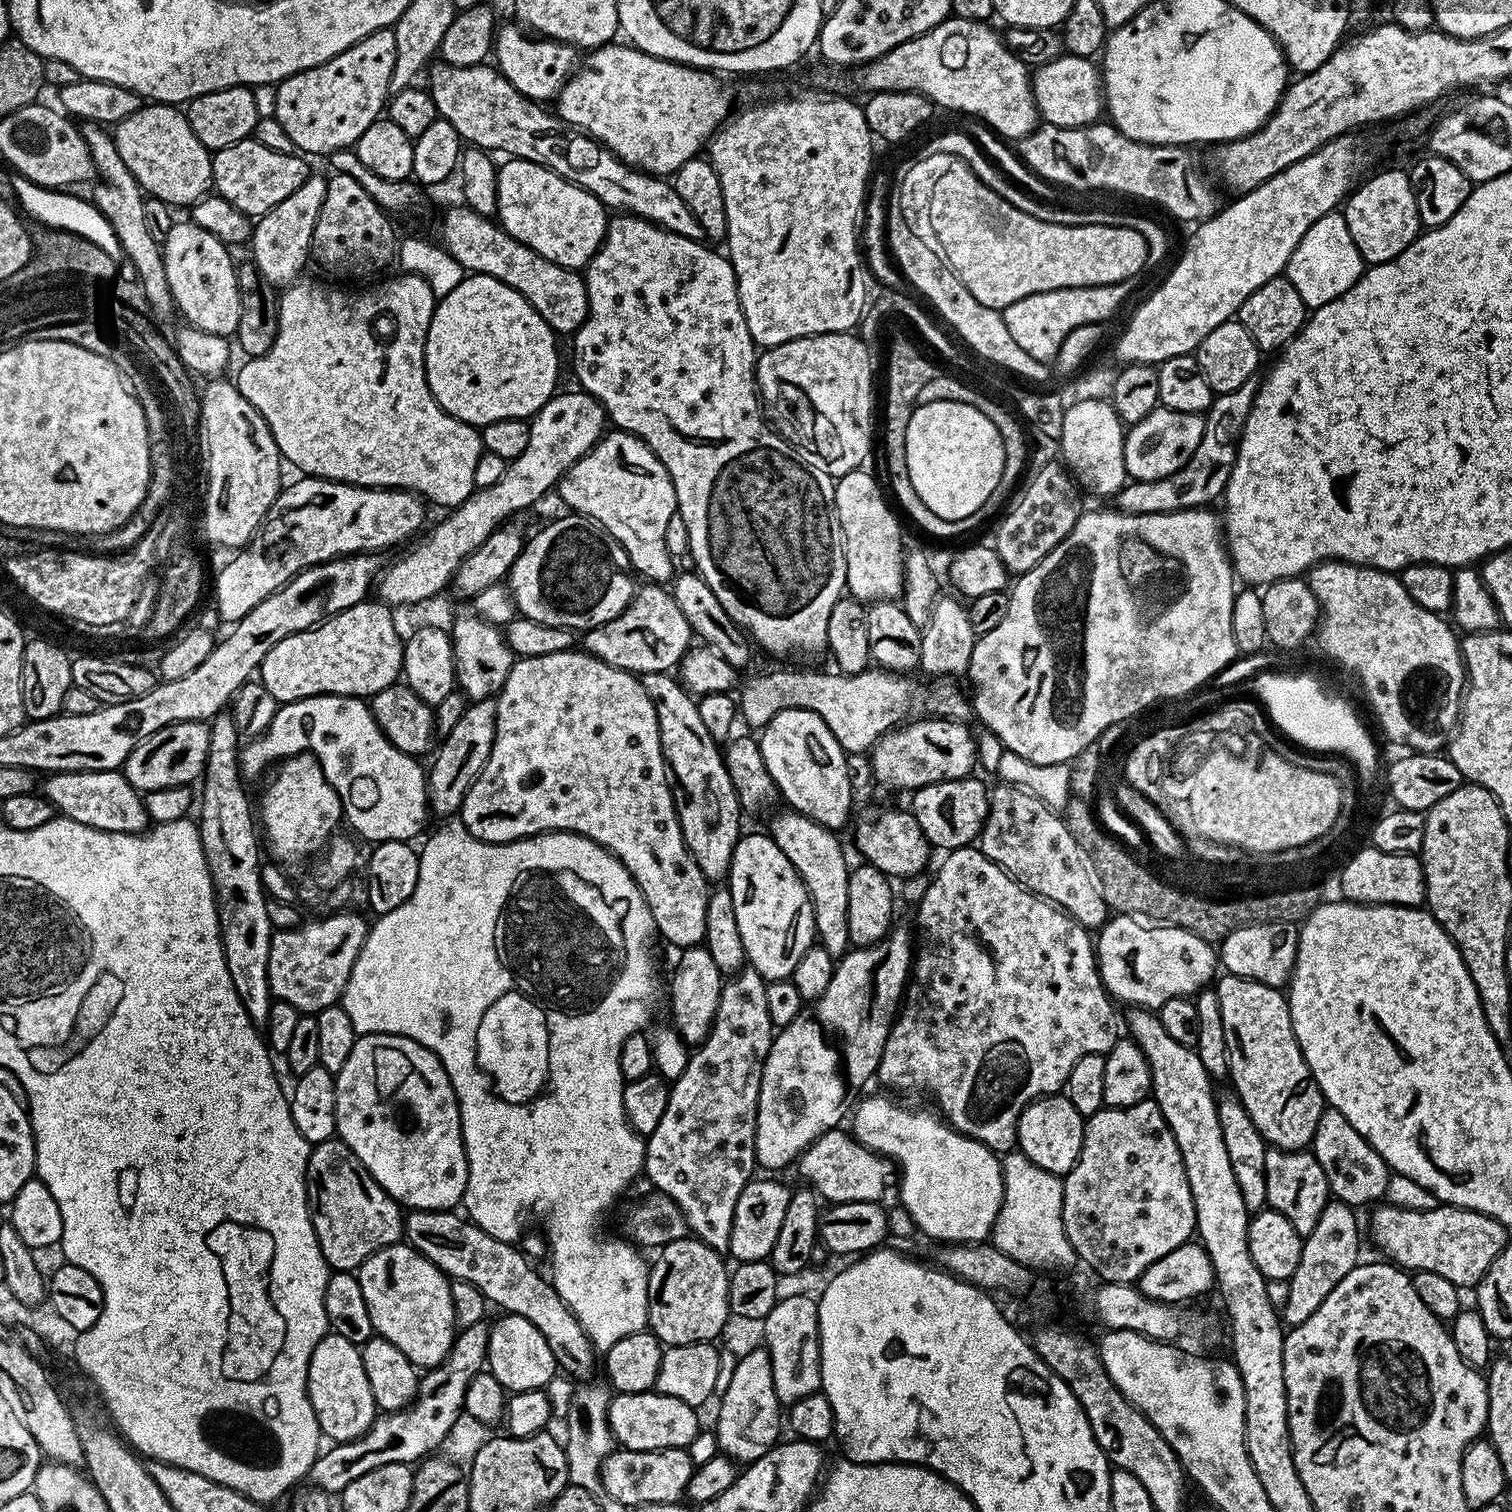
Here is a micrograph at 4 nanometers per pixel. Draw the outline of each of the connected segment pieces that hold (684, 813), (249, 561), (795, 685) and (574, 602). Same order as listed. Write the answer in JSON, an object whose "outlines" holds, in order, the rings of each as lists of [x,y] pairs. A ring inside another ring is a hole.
{"outlines":[[[[645,672],[642,683],[658,718],[660,749],[672,785],[672,801],[682,838],[704,877],[710,882],[723,881],[732,865],[736,843],[742,835],[742,809],[736,797],[734,782],[730,782],[730,774],[724,765],[721,745],[710,734],[710,730],[706,730],[702,714],[698,714],[697,697],[675,675]]],[[[296,478],[292,485],[281,487],[276,501],[272,503],[272,509],[265,516],[262,527],[257,531],[256,535],[235,553],[233,560],[228,560],[220,568],[220,573],[216,576],[216,612],[225,620],[228,626],[237,624],[242,618],[246,618],[246,614],[250,614],[250,610],[254,610],[254,606],[258,606],[258,602],[262,602],[262,598],[270,598],[270,594],[274,594],[282,586],[286,586],[286,582],[290,582],[290,578],[294,578],[302,570],[306,570],[315,564],[321,564],[327,560],[337,560],[339,556],[355,556],[357,554],[380,554],[383,548],[392,548],[395,544],[400,544],[403,540],[411,541],[416,531],[424,524],[424,508],[426,504],[421,497],[415,492],[405,492],[402,488],[360,488],[357,484],[340,484],[336,480],[322,480],[319,478]]],[[[877,666],[853,676],[832,672],[772,672],[769,676],[756,677],[745,686],[744,697],[738,700],[743,723],[745,720],[755,730],[763,730],[770,718],[782,710],[810,710],[826,722],[838,746],[842,746],[846,754],[868,754],[880,737],[903,725],[909,718],[923,713],[920,711],[927,704],[932,711],[929,713],[940,718],[963,721],[964,715],[970,712],[969,701],[965,697],[963,700],[948,682],[933,683],[936,685],[927,692],[918,681],[908,680],[912,678],[907,675],[897,675]]],[[[566,515],[527,537],[506,585],[521,617],[548,627],[597,628],[626,610],[636,595],[638,580],[626,550],[599,522],[584,515]]]]}

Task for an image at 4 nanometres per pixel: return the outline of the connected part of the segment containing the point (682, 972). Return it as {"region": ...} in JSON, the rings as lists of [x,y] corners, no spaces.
{"region":[[[703,946],[685,948],[679,956],[680,961],[672,972],[672,985],[668,988],[668,1008],[672,1011],[670,1024],[685,1045],[699,1046],[712,1029],[718,1010],[722,977],[714,958],[710,958],[707,948]]]}

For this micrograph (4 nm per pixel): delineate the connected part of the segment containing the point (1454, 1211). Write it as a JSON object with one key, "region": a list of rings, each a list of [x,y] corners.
{"region":[[[1384,1202],[1371,1212],[1372,1240],[1391,1263],[1413,1273],[1442,1274],[1446,1282],[1454,1282],[1461,1290],[1479,1284],[1490,1270],[1490,1262],[1510,1243],[1509,1229],[1494,1218],[1468,1208],[1437,1206],[1419,1212]]]}

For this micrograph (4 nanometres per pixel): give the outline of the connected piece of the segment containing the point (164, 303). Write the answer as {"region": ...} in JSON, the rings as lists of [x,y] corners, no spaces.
{"region":[[[84,122],[79,125],[79,129],[90,150],[90,158],[96,167],[96,176],[104,183],[93,190],[92,196],[90,195],[91,203],[95,204],[98,211],[104,215],[106,222],[110,222],[120,243],[123,259],[125,261],[128,259],[132,263],[132,268],[140,279],[140,288],[144,291],[144,300],[148,303],[147,311],[157,321],[168,320],[176,312],[176,303],[170,294],[170,282],[166,282],[162,246],[154,242],[154,237],[150,235],[150,230],[142,219],[142,206],[146,193],[134,178],[134,174],[130,174],[126,162],[122,162],[122,154],[118,154],[116,137],[107,127]]]}

